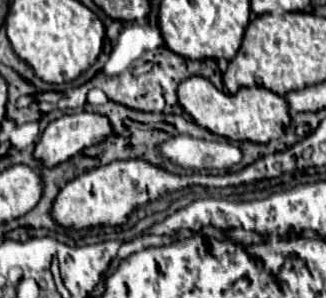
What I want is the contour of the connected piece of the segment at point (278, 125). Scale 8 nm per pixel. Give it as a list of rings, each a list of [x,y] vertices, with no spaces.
[[[189,76],[177,88],[177,98],[183,112],[199,126],[207,128],[213,134],[225,136],[229,140],[253,140],[253,142],[269,142],[273,138],[283,136],[285,126],[289,126],[289,106],[283,96],[273,94],[263,86],[241,88],[237,94],[219,92],[207,78]]]

